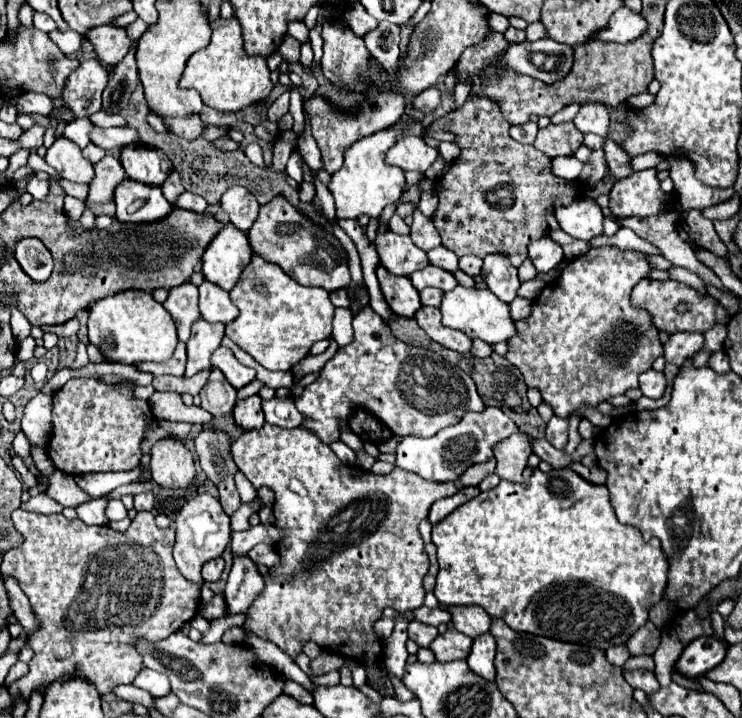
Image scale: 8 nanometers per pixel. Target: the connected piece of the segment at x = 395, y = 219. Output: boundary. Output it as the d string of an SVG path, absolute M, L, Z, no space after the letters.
M396 213L392 216L389 221L389 230L400 235L410 234L410 226L408 226L404 222L404 220Z

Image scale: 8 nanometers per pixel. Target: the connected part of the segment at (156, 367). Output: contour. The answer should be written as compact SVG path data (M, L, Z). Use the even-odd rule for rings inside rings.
M178 344L174 356L168 362L156 364L156 362L144 362L144 364L136 364L140 370L144 372L152 372L154 376L162 376L162 374L172 374L172 376L182 376L184 368L186 368L186 344Z

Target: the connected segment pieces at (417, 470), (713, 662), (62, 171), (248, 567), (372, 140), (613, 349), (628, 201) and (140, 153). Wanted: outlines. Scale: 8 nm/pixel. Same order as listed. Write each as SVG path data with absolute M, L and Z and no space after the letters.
M486 406L484 412L466 412L462 420L454 426L448 426L434 434L432 438L416 438L416 436L406 436L400 440L396 448L396 466L414 474L420 474L426 480L436 480L436 482L456 482L462 472L470 468L476 462L482 462L488 452L500 444L500 440L506 440L508 436L520 432L512 420L500 412L500 408Z
M700 636L684 648L674 668L684 676L698 678L712 670L714 666L718 666L724 660L724 656L726 656L724 642L716 640L714 636Z
M58 138L44 158L62 178L78 184L90 184L94 176L94 166L82 156L82 150L78 144L74 144L68 138Z
M234 556L234 566L224 588L228 614L248 612L252 600L264 590L264 576L248 556Z
M404 114L392 128L386 128L384 132L376 132L372 136L366 136L358 142L354 142L344 152L344 168L340 168L336 174L332 174L332 180L328 184L328 190L334 196L336 202L336 216L338 218L358 218L360 214L368 214L370 218L378 218L384 206L394 204L402 196L404 188L404 170L396 166L388 166L384 156L392 144L398 142L398 138L416 122L414 116Z
M592 248L588 254L568 262L562 276L548 284L542 294L532 302L532 314L516 322L518 334L508 340L510 350L506 358L520 368L528 388L538 388L544 402L548 402L556 416L568 418L580 412L594 426L608 426L610 416L598 414L594 406L610 396L624 394L628 388L638 388L640 372L652 368L652 362L662 356L658 330L654 328L648 312L636 310L628 304L632 288L646 278L650 264L642 252L624 252L620 248Z
M648 168L618 180L610 190L610 210L620 218L648 218L678 210L678 196L664 192L656 170Z
M144 144L122 148L120 162L128 178L150 186L162 186L172 172L172 162L168 156L162 150Z

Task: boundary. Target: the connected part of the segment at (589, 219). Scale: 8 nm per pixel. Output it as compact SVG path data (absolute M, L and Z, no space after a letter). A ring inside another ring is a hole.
M578 198L570 206L556 208L560 228L578 240L592 240L604 234L602 208L592 198Z

